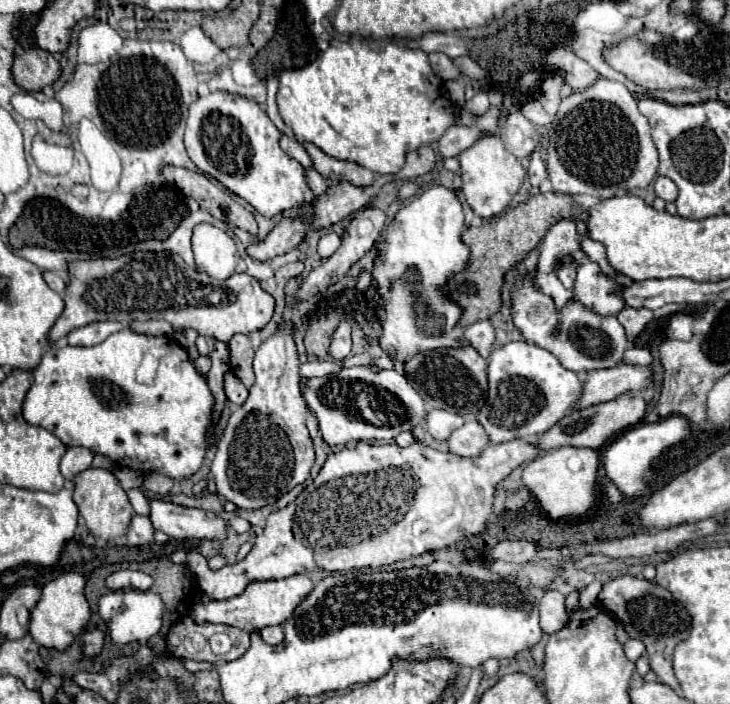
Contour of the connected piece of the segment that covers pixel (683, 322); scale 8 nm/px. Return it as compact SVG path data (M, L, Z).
M674 314L670 316L668 320L668 326L666 326L666 336L670 340L690 340L692 338L692 328L690 324L694 322L694 318L690 314Z

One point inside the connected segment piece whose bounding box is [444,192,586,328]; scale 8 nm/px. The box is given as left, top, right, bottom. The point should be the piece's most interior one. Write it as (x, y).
(495, 246)

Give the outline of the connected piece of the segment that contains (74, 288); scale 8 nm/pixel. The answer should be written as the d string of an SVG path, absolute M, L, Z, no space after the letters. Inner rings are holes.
M132 252L118 258L96 258L96 260L72 260L68 262L70 282L64 292L64 312L52 326L48 340L52 344L66 338L72 330L100 322L116 320L128 324L132 320L166 320L180 328L194 328L204 338L214 338L218 342L228 342L234 334L250 334L264 328L274 314L274 298L258 286L258 280L248 274L232 274L228 280L220 282L196 268L190 268L178 254L172 252Z

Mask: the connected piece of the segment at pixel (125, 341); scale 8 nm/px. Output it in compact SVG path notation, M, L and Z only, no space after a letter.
M126 326L124 330L90 348L50 348L32 374L34 384L26 394L22 414L26 422L46 428L66 446L88 448L96 454L108 456L112 462L116 462L116 456L120 456L122 466L134 470L156 470L172 478L190 476L200 468L204 450L208 446L206 428L210 424L214 398L208 390L206 378L196 372L186 350L174 338L146 336Z

